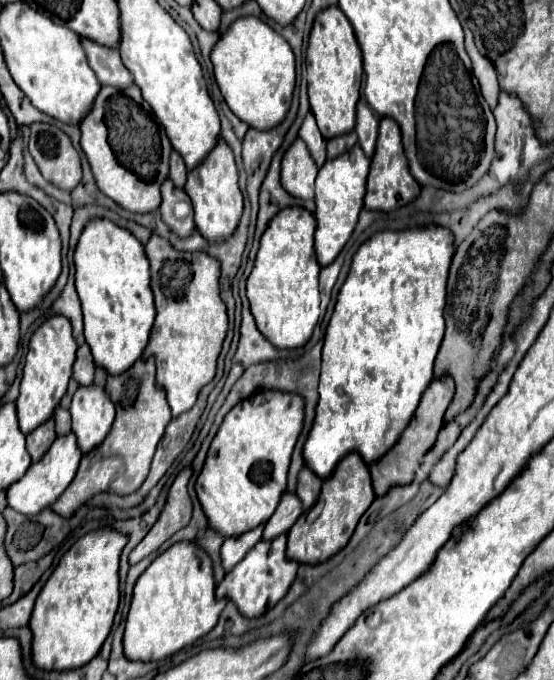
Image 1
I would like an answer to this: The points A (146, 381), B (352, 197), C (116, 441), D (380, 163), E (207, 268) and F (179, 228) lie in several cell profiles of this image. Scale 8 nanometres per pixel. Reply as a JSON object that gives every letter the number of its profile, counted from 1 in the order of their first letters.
{"A":1,"B":2,"C":1,"D":3,"E":4,"F":5}

